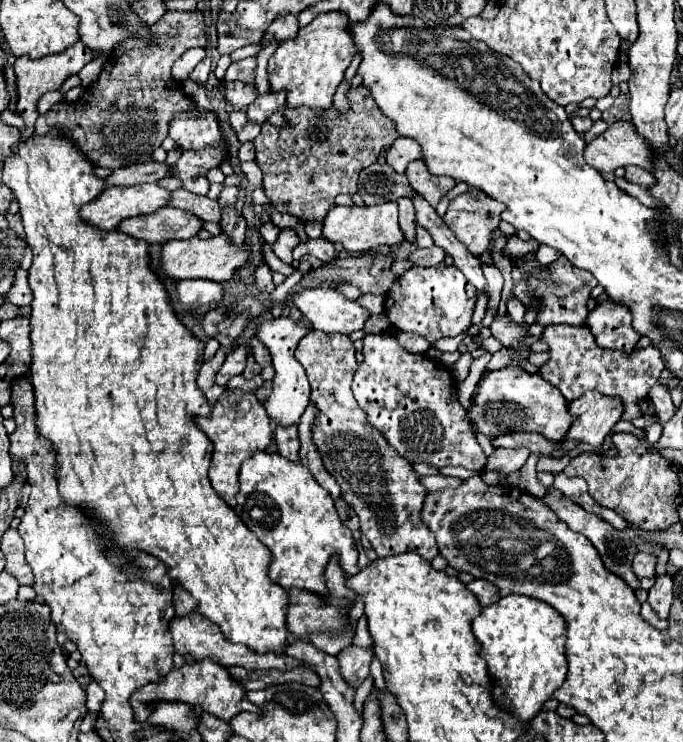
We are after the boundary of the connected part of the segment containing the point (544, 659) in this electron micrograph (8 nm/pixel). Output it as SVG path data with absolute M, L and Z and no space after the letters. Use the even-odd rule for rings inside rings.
M508 595L484 607L472 621L472 631L480 643L480 655L488 665L488 675L492 677L492 697L496 705L504 705L520 723L536 717L544 701L548 701L566 679L566 629L562 615L538 599Z

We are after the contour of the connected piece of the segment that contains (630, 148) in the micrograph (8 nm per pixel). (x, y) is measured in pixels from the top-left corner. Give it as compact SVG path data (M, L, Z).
M614 121L602 135L586 143L584 161L602 173L612 173L626 165L652 169L652 161L648 161L648 145L638 141L636 131L628 121Z

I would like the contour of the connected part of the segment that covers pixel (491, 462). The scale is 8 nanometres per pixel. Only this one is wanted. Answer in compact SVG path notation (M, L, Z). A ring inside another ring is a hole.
M498 447L494 449L494 453L488 457L486 461L486 469L488 471L496 471L496 473L512 473L518 471L526 459L528 459L528 449L520 447L520 449L506 449L506 447Z

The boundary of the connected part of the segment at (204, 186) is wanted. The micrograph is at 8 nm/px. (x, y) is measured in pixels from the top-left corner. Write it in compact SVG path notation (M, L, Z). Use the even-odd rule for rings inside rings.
M222 147L202 149L202 151L182 151L182 157L176 165L170 167L172 177L176 177L186 191L192 191L196 195L208 193L208 179L204 171L218 167L224 159Z

